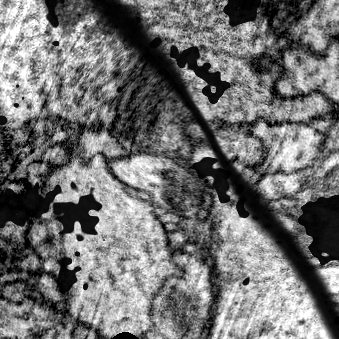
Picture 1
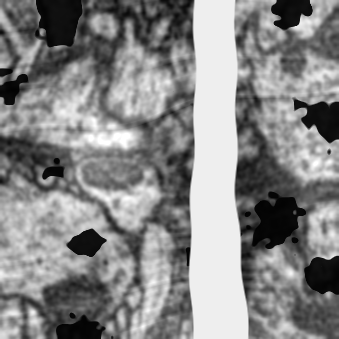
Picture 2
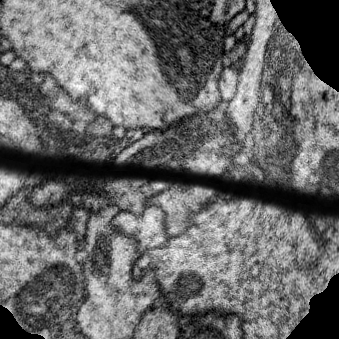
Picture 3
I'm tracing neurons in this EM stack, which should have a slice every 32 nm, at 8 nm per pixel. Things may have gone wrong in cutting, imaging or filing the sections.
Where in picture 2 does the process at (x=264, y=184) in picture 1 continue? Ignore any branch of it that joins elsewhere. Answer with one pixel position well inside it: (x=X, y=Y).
(x=159, y=30)

